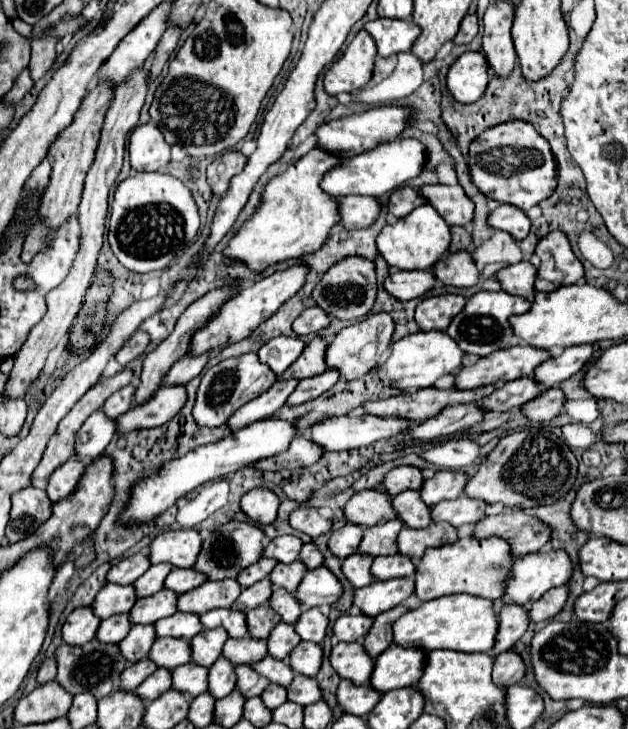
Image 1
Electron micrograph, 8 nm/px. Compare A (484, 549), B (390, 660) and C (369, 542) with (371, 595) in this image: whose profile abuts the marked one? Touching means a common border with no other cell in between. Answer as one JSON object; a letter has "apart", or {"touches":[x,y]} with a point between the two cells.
{"A":{"touches":[413,585]},"B":"apart","C":"apart"}

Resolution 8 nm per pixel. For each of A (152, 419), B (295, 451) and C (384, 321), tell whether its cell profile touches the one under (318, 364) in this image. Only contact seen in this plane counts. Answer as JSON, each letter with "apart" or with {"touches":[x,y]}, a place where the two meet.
{"A":"apart","B":"apart","C":{"touches":[323,357]}}

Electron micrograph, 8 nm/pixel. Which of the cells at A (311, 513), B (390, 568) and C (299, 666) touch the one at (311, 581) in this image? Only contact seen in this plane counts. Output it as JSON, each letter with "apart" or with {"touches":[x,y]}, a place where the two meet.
{"A":"apart","B":"apart","C":"apart"}

